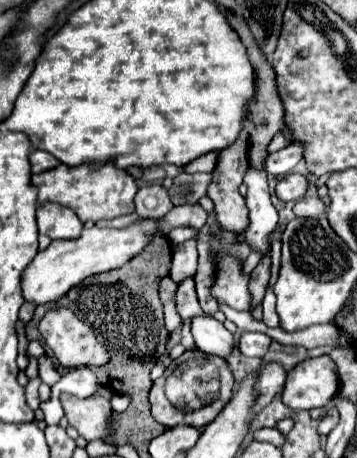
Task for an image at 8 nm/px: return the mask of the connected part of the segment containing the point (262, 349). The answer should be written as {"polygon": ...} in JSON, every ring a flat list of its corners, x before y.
{"polygon":[[242,332,240,340,238,340,238,350,244,356,254,356,254,358,262,358,270,346,270,338,262,332]]}

